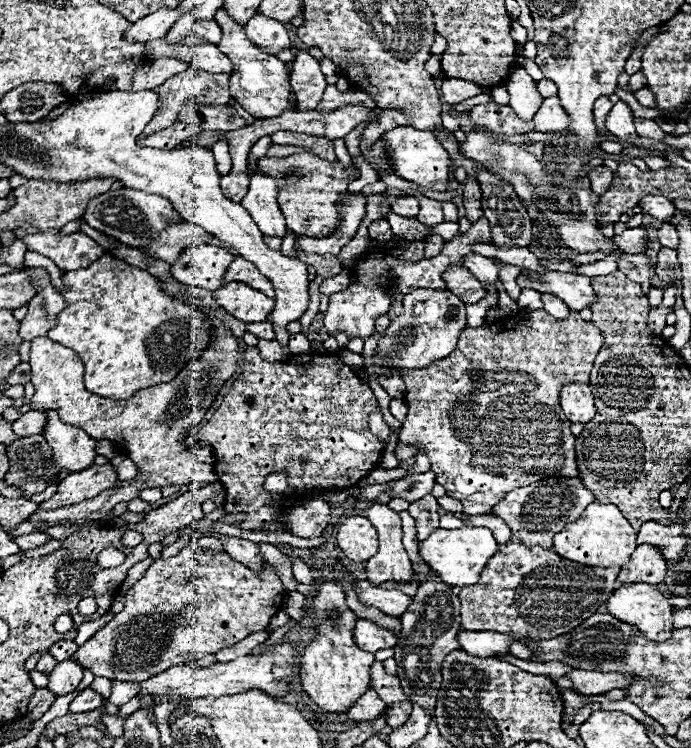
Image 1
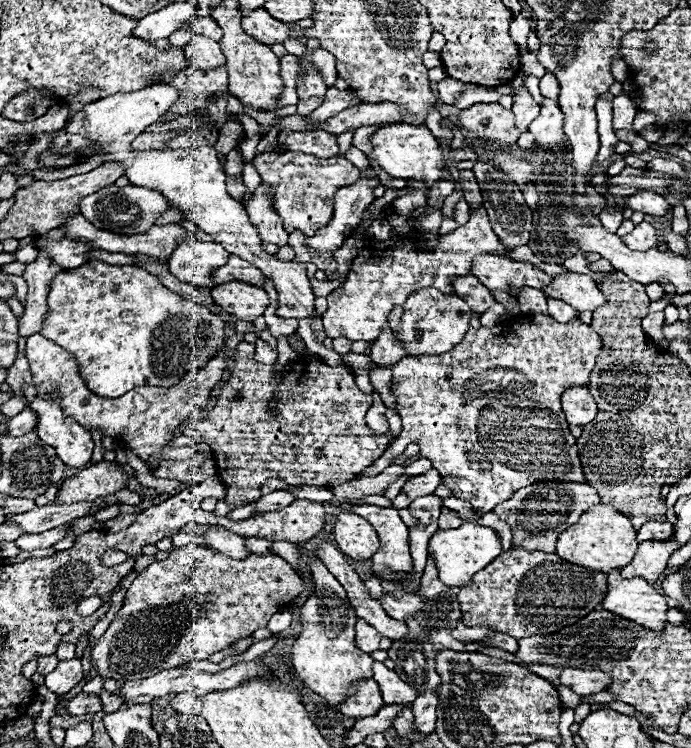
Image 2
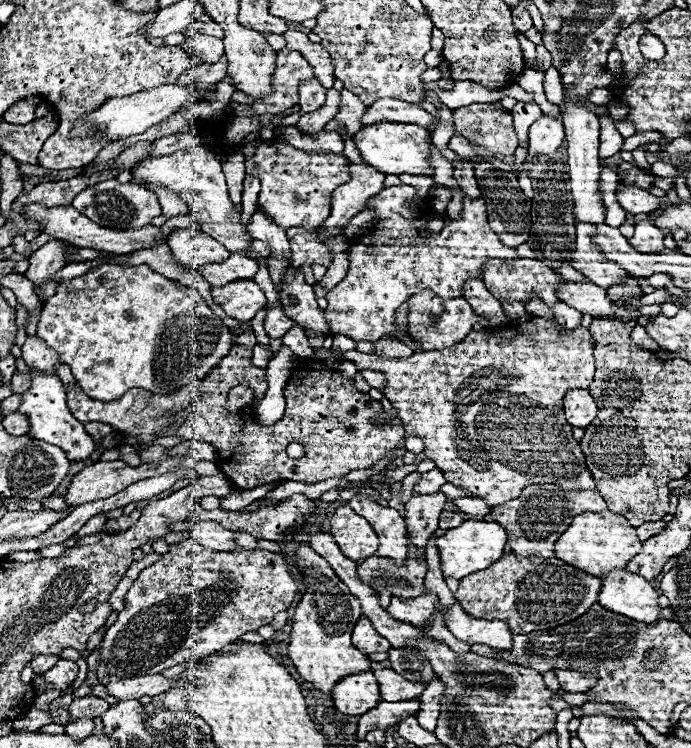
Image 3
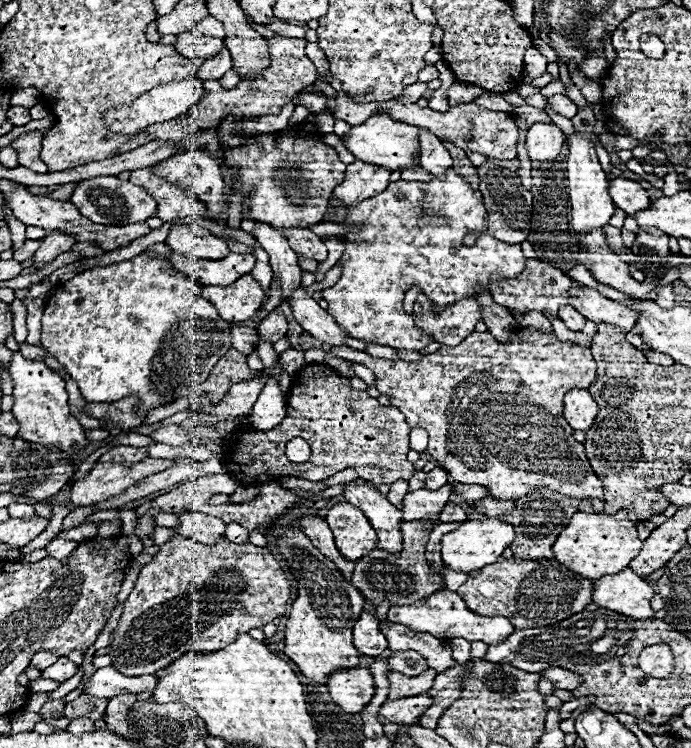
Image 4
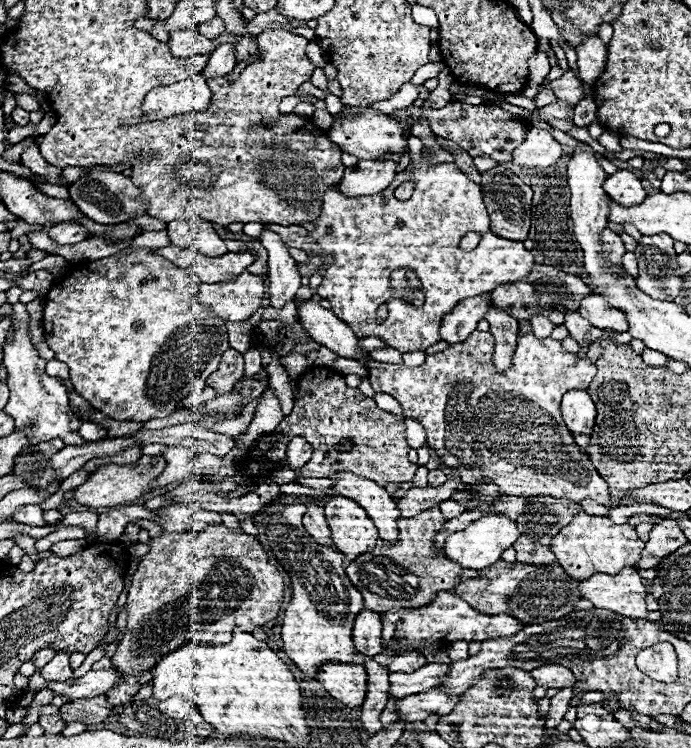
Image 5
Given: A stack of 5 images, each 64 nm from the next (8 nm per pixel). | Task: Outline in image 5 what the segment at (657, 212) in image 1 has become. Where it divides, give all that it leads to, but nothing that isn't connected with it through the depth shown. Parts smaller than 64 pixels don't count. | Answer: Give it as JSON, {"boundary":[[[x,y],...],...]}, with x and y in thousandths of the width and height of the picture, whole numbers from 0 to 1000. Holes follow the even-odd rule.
{"boundary":[[[891,227],[889,233],[877,235],[871,249],[883,265],[903,270],[903,275],[929,270],[932,259],[935,259],[935,254],[926,246],[926,238],[920,238],[918,230],[912,230],[912,227]]]}

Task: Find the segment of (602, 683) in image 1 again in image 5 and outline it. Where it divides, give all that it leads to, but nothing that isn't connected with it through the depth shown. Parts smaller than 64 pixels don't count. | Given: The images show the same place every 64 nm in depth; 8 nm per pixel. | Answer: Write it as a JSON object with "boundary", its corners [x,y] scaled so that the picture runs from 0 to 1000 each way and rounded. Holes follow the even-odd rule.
{"boundary":[[[793,888],[793,890],[773,893],[773,896],[767,898],[767,904],[776,909],[779,917],[808,920],[808,922],[834,912],[831,901],[828,901],[819,890],[810,890],[810,888]]]}

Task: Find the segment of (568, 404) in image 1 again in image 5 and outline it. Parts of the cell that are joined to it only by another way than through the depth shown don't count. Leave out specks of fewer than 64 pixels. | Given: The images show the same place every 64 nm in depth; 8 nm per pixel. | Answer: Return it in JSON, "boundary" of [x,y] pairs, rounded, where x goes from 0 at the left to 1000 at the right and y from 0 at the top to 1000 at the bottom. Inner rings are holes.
{"boundary":[[[825,521],[813,532],[813,561],[828,580],[854,583],[863,559],[863,543],[845,521]]]}

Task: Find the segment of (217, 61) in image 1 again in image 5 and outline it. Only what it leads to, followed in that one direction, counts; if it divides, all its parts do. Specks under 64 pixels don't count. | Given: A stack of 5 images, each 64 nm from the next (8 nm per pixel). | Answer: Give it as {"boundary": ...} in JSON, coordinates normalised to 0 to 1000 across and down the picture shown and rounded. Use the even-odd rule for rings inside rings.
{"boundary":[[[275,35],[266,40],[249,40],[243,45],[243,64],[258,78],[272,78],[278,72],[304,72],[310,67],[307,53],[295,51],[287,35]]]}

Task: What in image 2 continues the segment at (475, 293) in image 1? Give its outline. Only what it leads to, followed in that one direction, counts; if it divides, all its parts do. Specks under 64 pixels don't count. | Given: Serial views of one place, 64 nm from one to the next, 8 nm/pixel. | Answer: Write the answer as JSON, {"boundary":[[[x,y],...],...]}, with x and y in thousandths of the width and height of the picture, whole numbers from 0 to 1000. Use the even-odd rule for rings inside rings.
{"boundary":[[[677,366],[671,372],[660,372],[657,388],[660,388],[660,396],[671,398],[683,409],[683,414],[692,420],[703,417],[709,409],[718,406],[709,388],[703,382],[698,382],[698,377],[683,366]]]}

